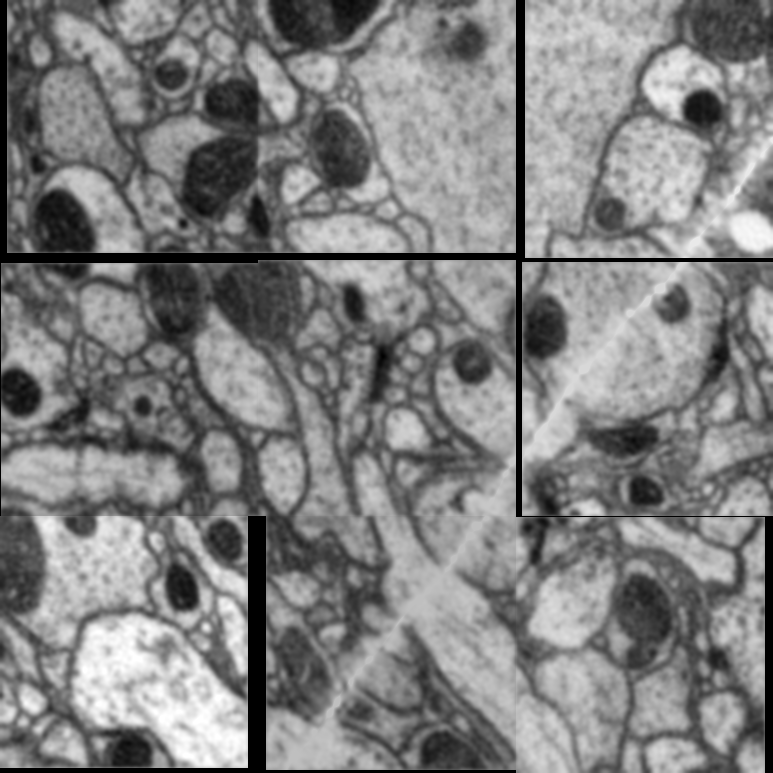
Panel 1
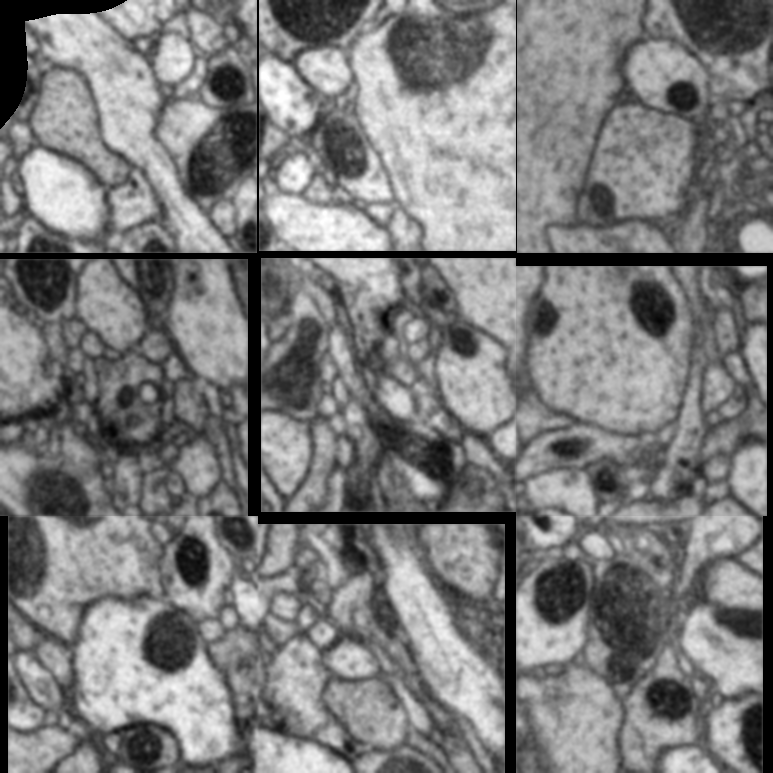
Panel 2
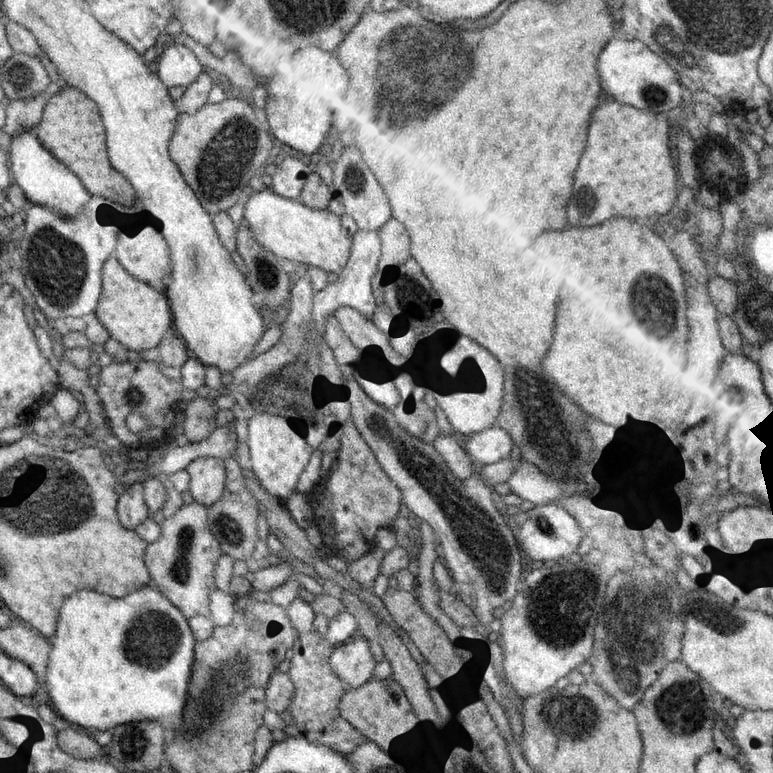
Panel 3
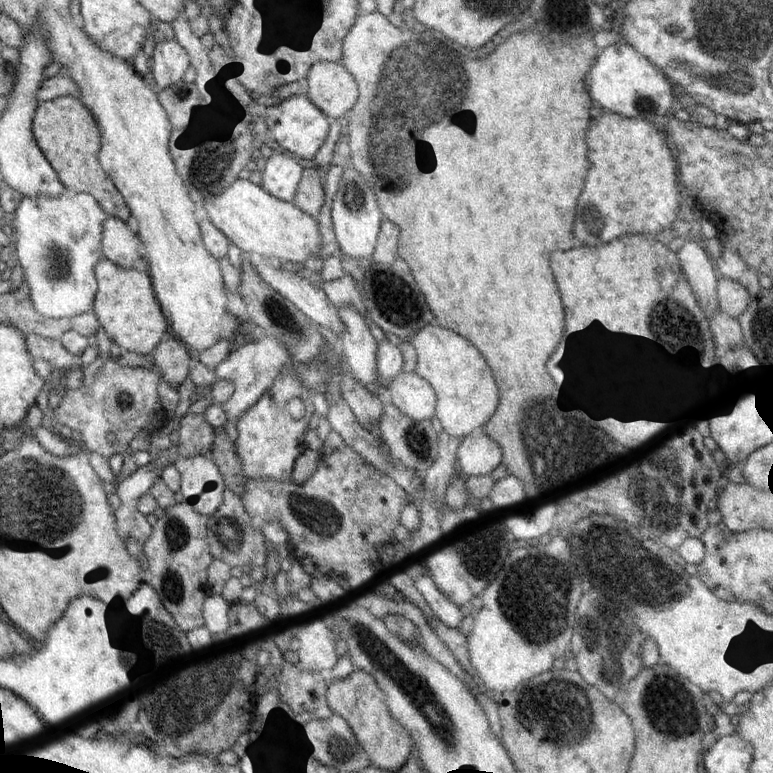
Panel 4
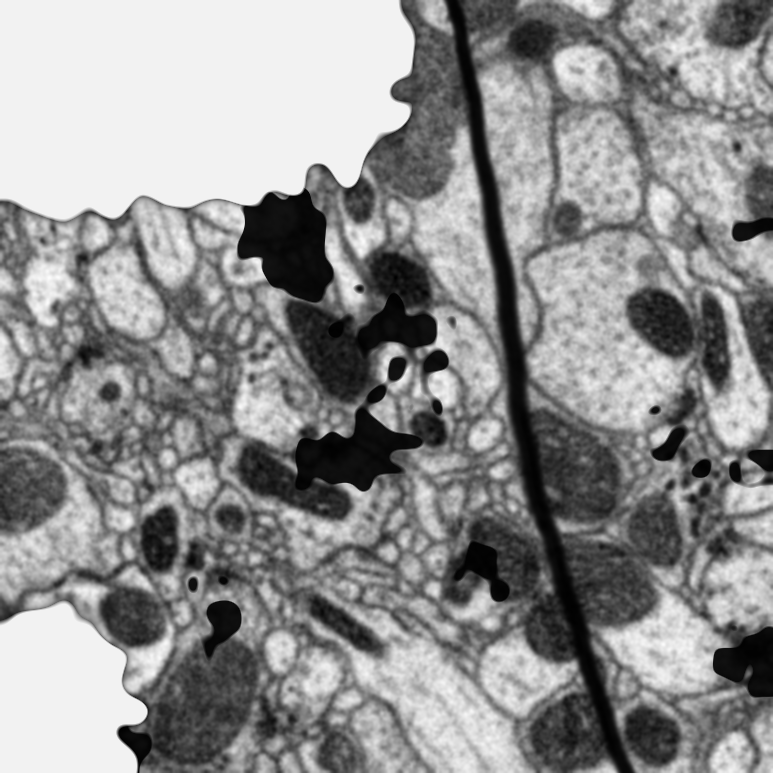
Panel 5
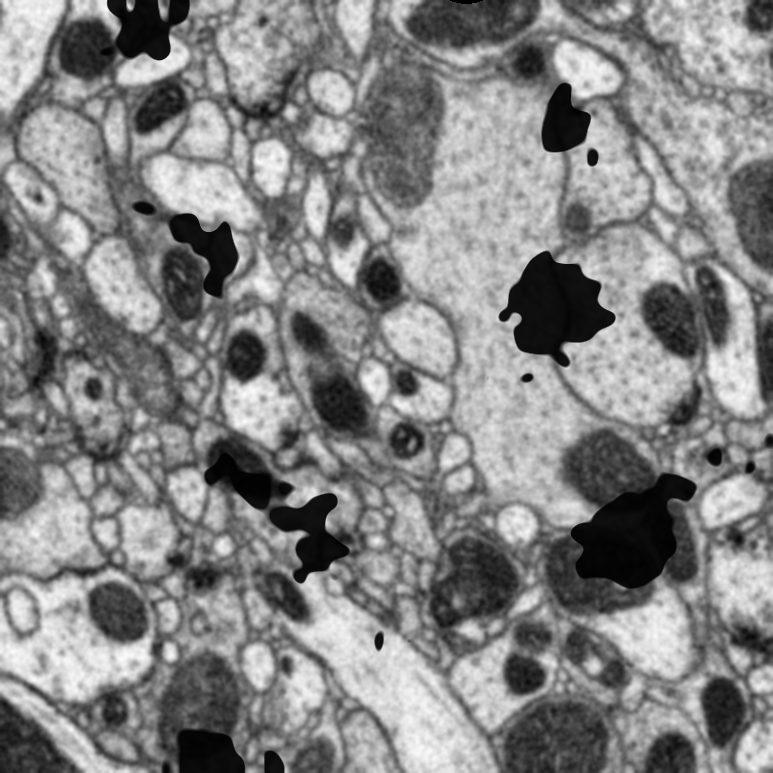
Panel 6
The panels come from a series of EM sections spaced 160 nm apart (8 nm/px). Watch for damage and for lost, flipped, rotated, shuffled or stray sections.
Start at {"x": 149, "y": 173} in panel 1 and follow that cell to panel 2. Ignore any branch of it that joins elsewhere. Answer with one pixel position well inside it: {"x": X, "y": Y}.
{"x": 137, "y": 202}

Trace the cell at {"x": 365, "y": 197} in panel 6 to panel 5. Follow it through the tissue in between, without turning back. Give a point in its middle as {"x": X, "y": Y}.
{"x": 399, "y": 216}

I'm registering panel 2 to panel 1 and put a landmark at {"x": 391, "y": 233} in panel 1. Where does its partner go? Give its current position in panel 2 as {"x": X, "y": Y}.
{"x": 396, "y": 225}

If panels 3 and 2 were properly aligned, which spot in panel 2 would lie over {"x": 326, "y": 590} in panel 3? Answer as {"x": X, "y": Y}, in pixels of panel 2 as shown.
{"x": 310, "y": 595}

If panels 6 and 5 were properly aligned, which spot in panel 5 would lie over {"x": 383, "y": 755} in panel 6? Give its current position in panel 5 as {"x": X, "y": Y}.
{"x": 394, "y": 752}

